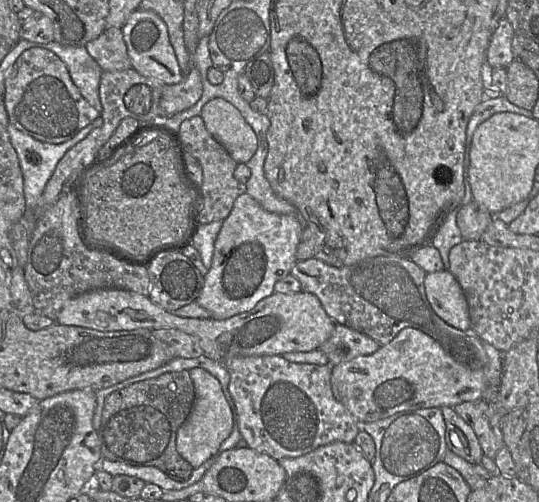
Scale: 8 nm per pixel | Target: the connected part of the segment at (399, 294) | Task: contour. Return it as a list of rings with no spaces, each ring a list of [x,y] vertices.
[[[406,254],[376,256],[343,267],[334,267],[312,257],[296,261],[290,274],[300,282],[302,291],[312,293],[318,297],[326,313],[336,324],[357,330],[377,341],[381,346],[388,344],[404,328],[416,328],[426,333],[436,340],[445,352],[458,363],[470,369],[482,370],[486,380],[483,400],[490,403],[501,416],[509,412],[501,410],[497,405],[502,379],[503,353],[482,340],[471,328],[465,331],[454,328],[435,313],[425,292],[424,280],[427,273]]]

